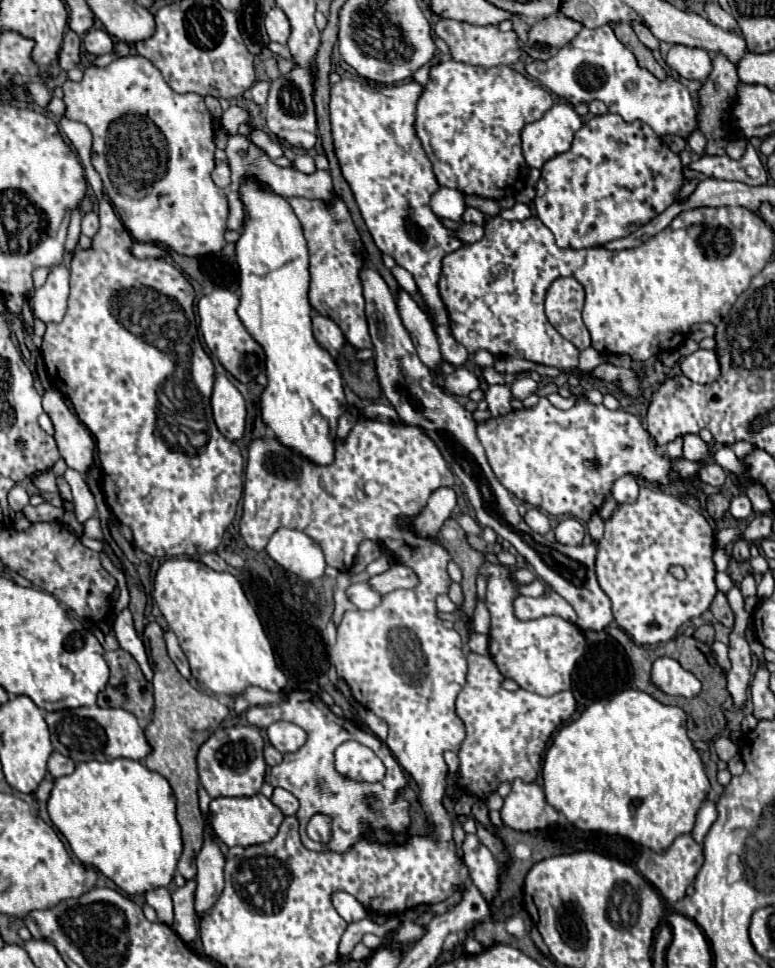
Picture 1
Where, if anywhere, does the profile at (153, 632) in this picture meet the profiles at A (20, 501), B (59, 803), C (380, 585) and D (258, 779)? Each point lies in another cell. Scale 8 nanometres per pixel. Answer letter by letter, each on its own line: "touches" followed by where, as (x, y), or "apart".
A: apart
B: touches (175, 808)
C: apart
D: touches (197, 754)

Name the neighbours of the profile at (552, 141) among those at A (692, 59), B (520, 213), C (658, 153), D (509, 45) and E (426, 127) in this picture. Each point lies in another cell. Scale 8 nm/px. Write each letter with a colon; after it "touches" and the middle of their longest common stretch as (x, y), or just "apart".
A: apart
B: apart
C: touches (563, 152)
D: apart
E: touches (521, 136)

